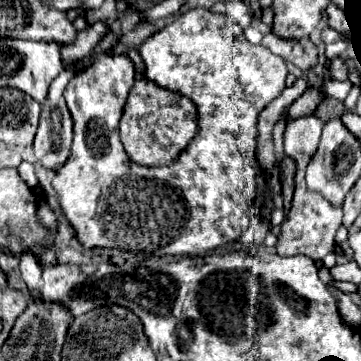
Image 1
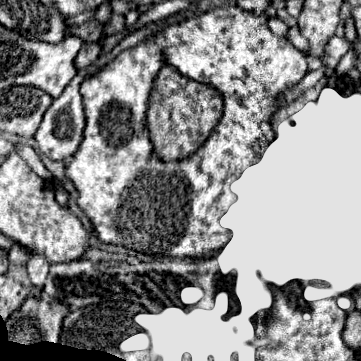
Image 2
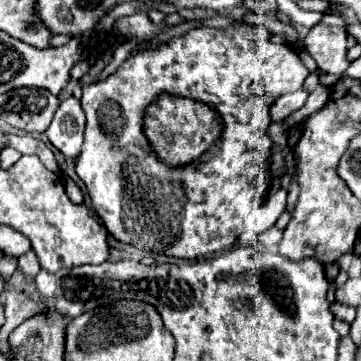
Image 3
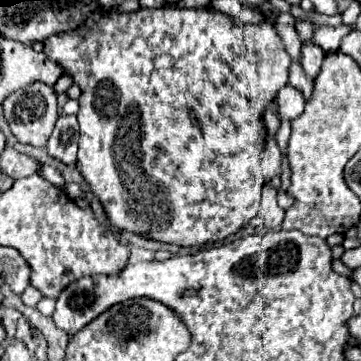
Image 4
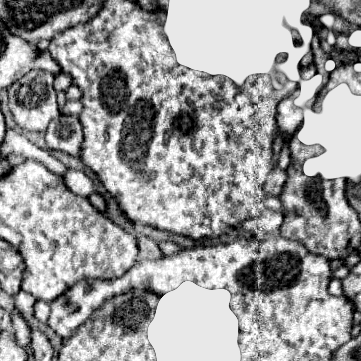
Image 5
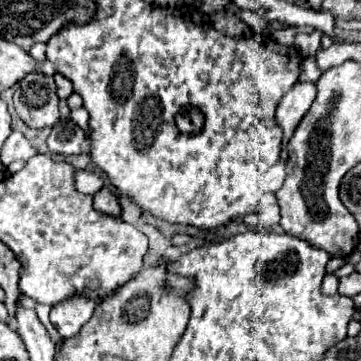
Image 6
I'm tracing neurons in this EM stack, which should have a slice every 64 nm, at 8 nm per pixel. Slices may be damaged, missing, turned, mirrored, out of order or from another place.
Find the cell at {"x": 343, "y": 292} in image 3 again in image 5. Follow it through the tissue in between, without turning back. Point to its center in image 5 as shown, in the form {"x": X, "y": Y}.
{"x": 354, "y": 284}

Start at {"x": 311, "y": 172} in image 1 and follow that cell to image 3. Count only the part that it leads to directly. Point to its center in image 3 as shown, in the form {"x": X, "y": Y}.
{"x": 360, "y": 169}

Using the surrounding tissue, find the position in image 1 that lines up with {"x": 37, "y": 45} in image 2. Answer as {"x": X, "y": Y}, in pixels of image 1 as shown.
{"x": 13, "y": 40}

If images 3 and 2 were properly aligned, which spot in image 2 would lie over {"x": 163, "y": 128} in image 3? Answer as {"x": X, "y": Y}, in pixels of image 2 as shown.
{"x": 169, "y": 115}

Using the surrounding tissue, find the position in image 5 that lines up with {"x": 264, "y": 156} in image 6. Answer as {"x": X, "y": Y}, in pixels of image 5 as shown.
{"x": 264, "y": 157}

